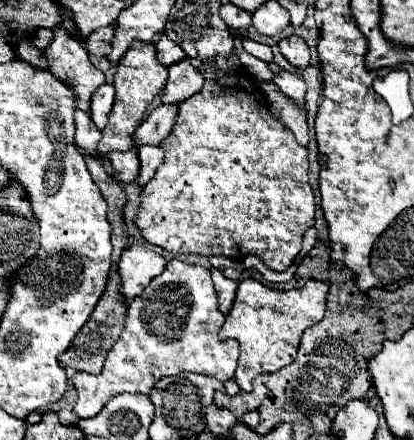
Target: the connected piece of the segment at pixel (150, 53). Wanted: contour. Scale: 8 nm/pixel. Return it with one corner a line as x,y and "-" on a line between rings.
135,41
131,45
131,49
125,53
125,57
117,65
117,73
115,73
115,81
113,81
117,95
115,95
113,109
109,113
109,123
103,129
103,137
99,141
99,145
101,145
99,153
101,155
107,155
107,153
111,153
115,149
127,151
127,149
133,147
133,133
137,131
137,125
141,125
145,109
153,101
153,97
163,91
165,83
167,83
167,67
163,67
157,61
155,45

